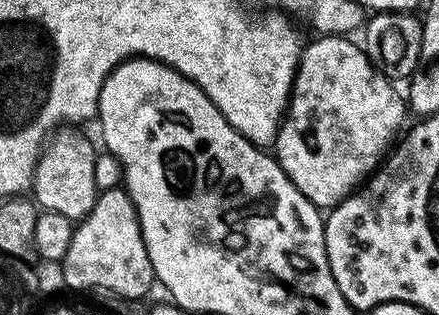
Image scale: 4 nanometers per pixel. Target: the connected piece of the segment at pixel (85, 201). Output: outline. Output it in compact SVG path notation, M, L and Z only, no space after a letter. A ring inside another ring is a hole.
M62 127L49 138L34 169L32 197L43 210L64 215L72 223L87 217L100 190L96 187L96 148L78 127Z

